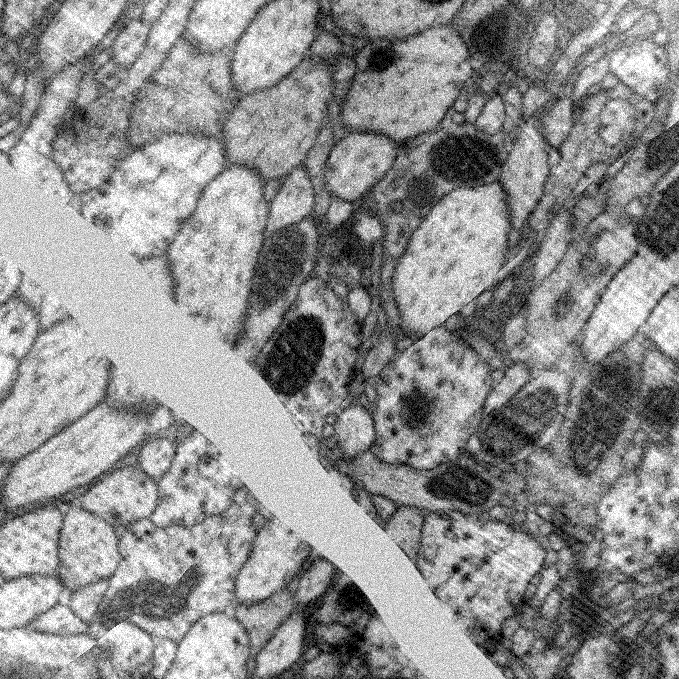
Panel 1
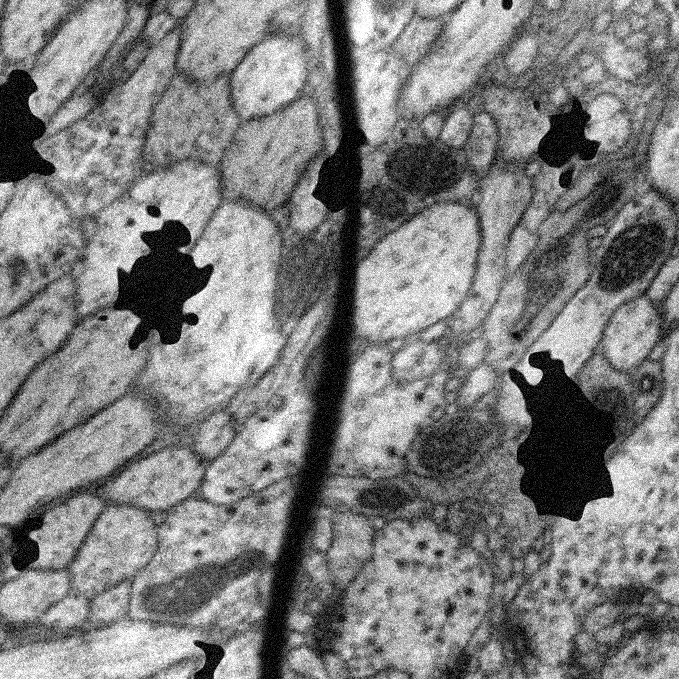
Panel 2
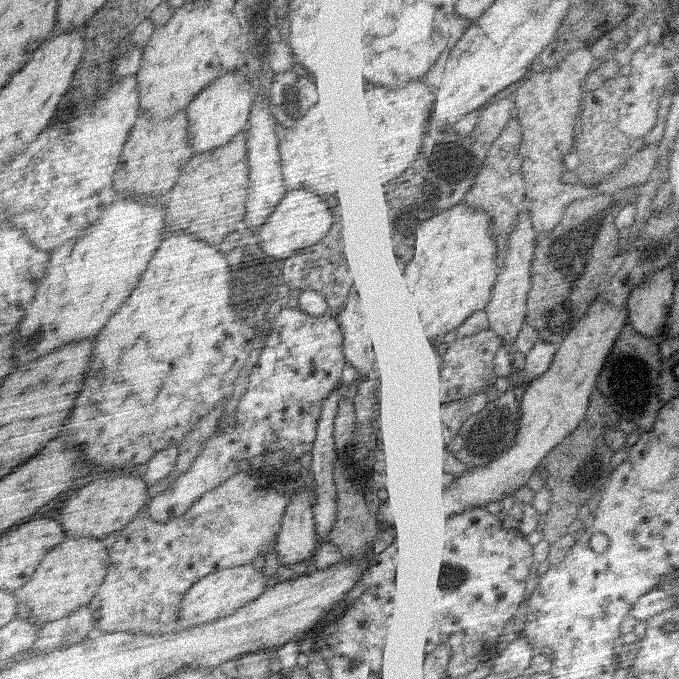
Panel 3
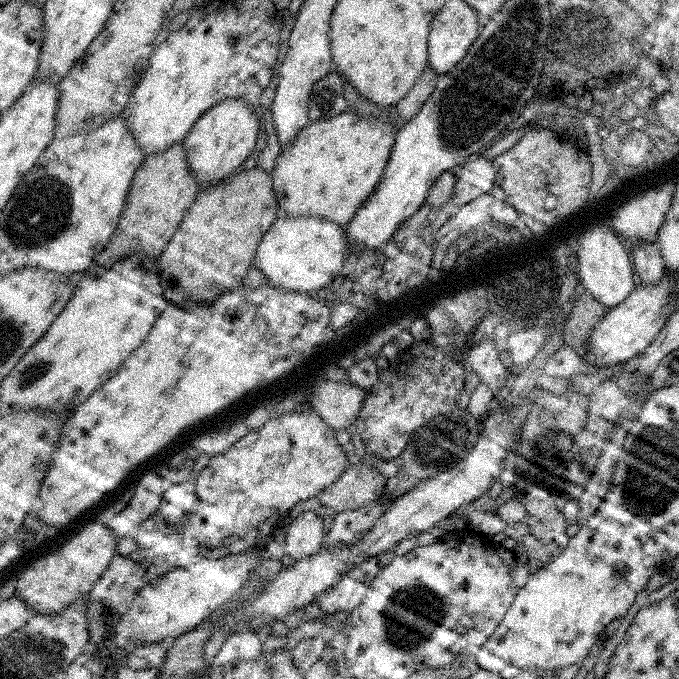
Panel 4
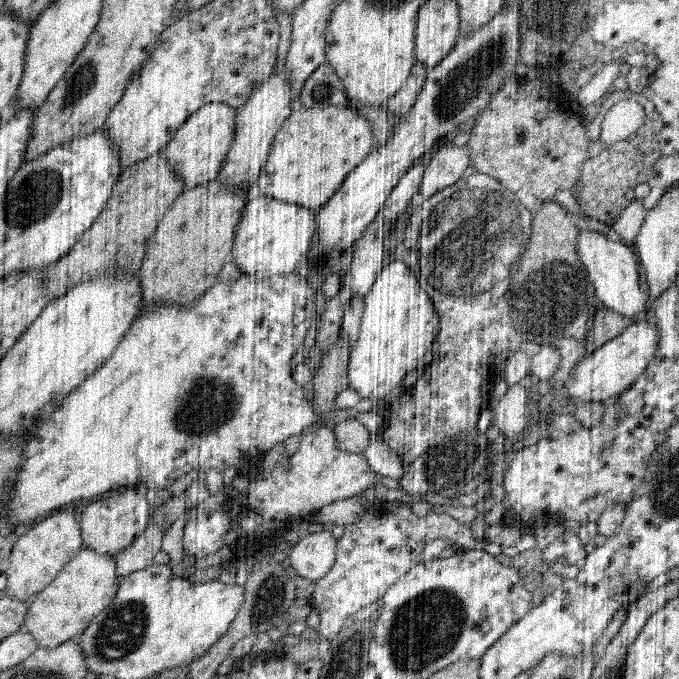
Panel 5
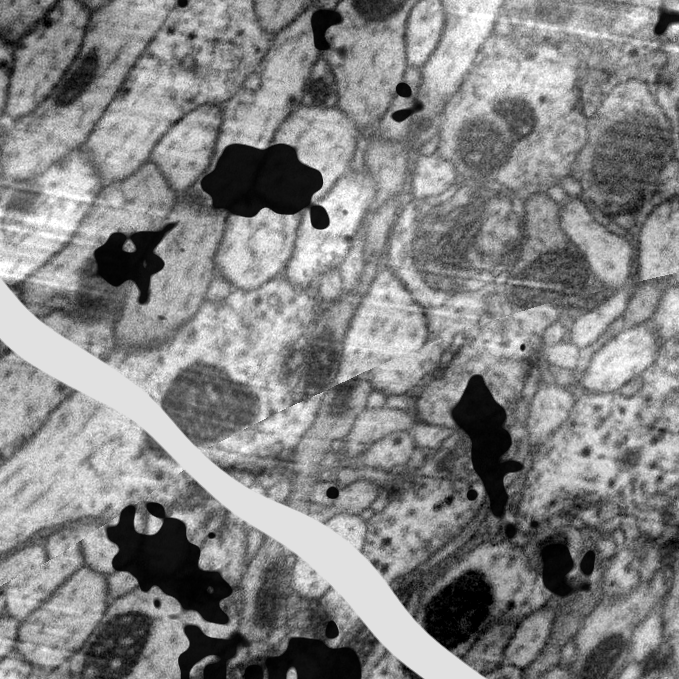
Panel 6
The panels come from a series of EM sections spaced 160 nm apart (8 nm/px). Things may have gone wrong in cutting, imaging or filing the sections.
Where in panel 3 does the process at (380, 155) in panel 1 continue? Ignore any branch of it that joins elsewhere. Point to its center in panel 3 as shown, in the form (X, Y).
(302, 218)

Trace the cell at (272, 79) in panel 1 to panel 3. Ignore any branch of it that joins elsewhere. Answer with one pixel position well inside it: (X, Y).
(223, 109)

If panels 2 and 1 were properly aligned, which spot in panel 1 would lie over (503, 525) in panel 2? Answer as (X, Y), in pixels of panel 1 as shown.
(549, 503)

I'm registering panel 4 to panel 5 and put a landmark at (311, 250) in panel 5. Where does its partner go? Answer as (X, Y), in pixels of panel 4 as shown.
(329, 279)

